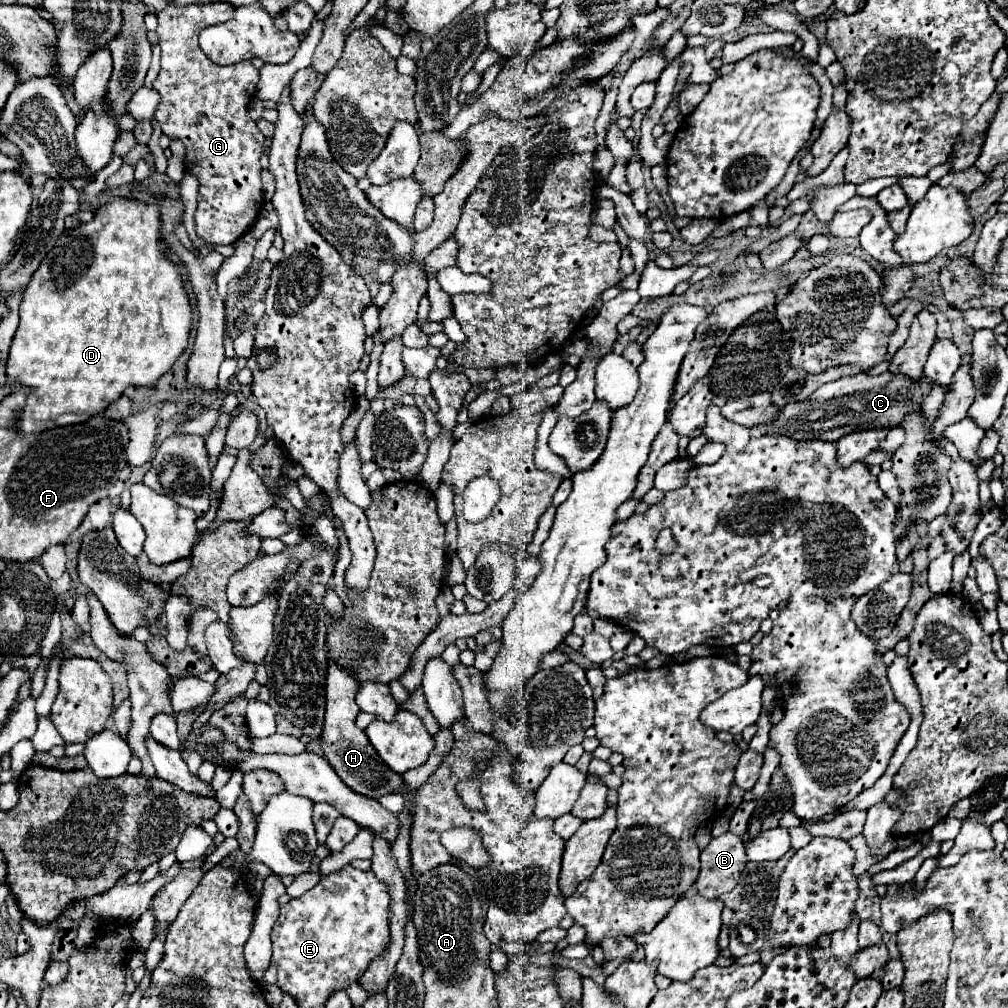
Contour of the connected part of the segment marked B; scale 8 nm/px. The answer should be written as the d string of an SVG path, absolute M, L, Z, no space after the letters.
M727 832L727 834L713 838L709 842L709 846L705 850L701 850L701 874L697 878L697 892L705 898L719 898L719 896L731 892L737 886L741 874L745 872L745 866L747 866L745 844L739 836Z

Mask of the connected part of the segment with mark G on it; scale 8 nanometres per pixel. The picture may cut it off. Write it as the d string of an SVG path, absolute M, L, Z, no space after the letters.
M223 2L169 6L157 12L161 40L161 74L153 84L161 94L157 122L165 136L181 140L187 150L187 172L199 180L195 228L209 244L233 244L251 228L263 204L259 158L265 136L247 110L255 96L259 72L251 62L217 66L201 52L197 42L203 28L221 24L231 16L233 6Z

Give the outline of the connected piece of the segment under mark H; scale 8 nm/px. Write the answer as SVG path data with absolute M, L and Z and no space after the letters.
M329 660L327 670L327 684L325 684L325 698L327 698L327 710L325 710L325 724L321 732L321 748L325 760L331 764L331 768L337 772L337 776L357 794L363 794L367 798L379 800L385 794L399 794L403 788L403 778L389 770L385 762L379 758L371 742L367 740L365 732L355 726L355 718L359 714L359 706L355 702L359 690L359 682L347 674L335 660Z

